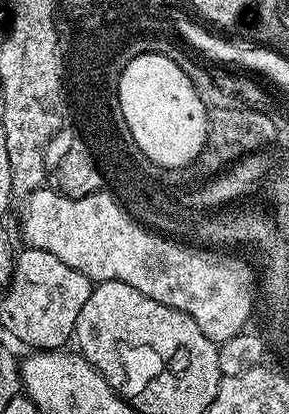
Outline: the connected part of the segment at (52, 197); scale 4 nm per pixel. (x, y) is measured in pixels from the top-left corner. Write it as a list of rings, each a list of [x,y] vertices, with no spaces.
[[[40,188],[25,199],[23,206],[23,238],[33,250],[53,252],[57,260],[69,264],[69,268],[77,268],[92,283],[120,282],[129,284],[129,288],[137,288],[145,296],[157,300],[157,304],[165,304],[177,312],[185,312],[216,344],[229,341],[237,334],[248,329],[247,321],[251,313],[257,310],[257,270],[254,265],[243,266],[243,262],[235,262],[235,258],[211,258],[211,254],[191,254],[191,250],[179,250],[179,246],[171,246],[171,242],[159,242],[159,238],[151,238],[143,234],[138,227],[126,222],[123,215],[116,210],[115,203],[106,197],[87,198],[78,202],[67,198],[55,189]]]

